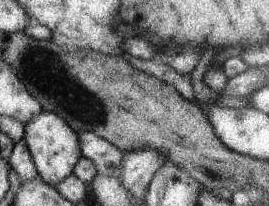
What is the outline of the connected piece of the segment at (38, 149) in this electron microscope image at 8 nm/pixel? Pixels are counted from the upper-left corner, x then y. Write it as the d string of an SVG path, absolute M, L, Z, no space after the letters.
M42 110L24 124L22 140L27 145L35 168L42 180L54 185L58 180L73 173L74 166L81 158L79 133L74 131L58 114Z

